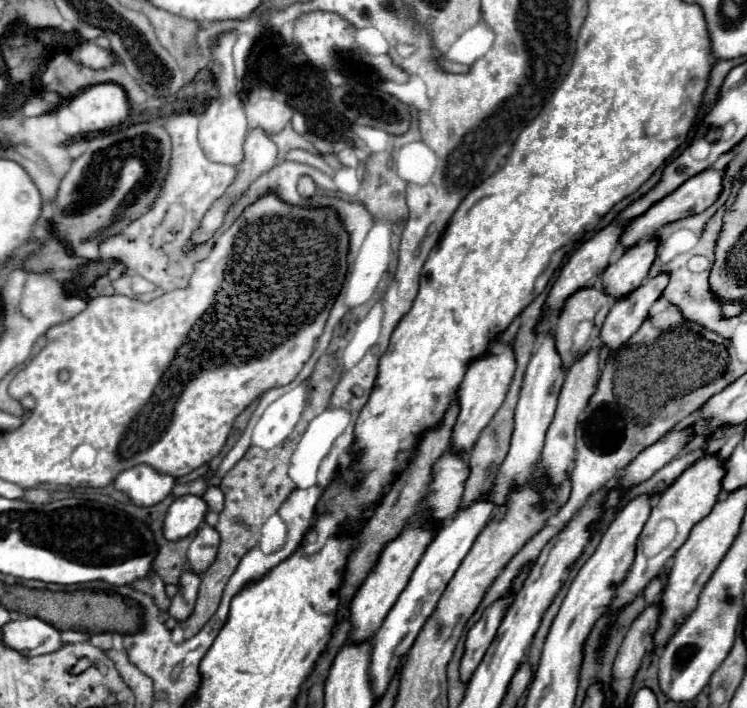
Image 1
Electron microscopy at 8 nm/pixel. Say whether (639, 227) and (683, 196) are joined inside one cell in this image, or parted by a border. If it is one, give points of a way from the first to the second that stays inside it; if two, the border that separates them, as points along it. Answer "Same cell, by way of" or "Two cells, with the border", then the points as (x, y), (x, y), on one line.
Same cell, by way of (664, 213)

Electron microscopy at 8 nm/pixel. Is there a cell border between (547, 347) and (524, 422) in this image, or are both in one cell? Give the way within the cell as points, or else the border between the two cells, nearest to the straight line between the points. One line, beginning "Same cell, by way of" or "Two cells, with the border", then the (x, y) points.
Same cell, by way of (534, 419)

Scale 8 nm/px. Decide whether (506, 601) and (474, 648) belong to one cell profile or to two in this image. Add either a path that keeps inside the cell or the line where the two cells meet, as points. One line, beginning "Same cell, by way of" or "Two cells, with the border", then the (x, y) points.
Same cell, by way of (484, 639)

